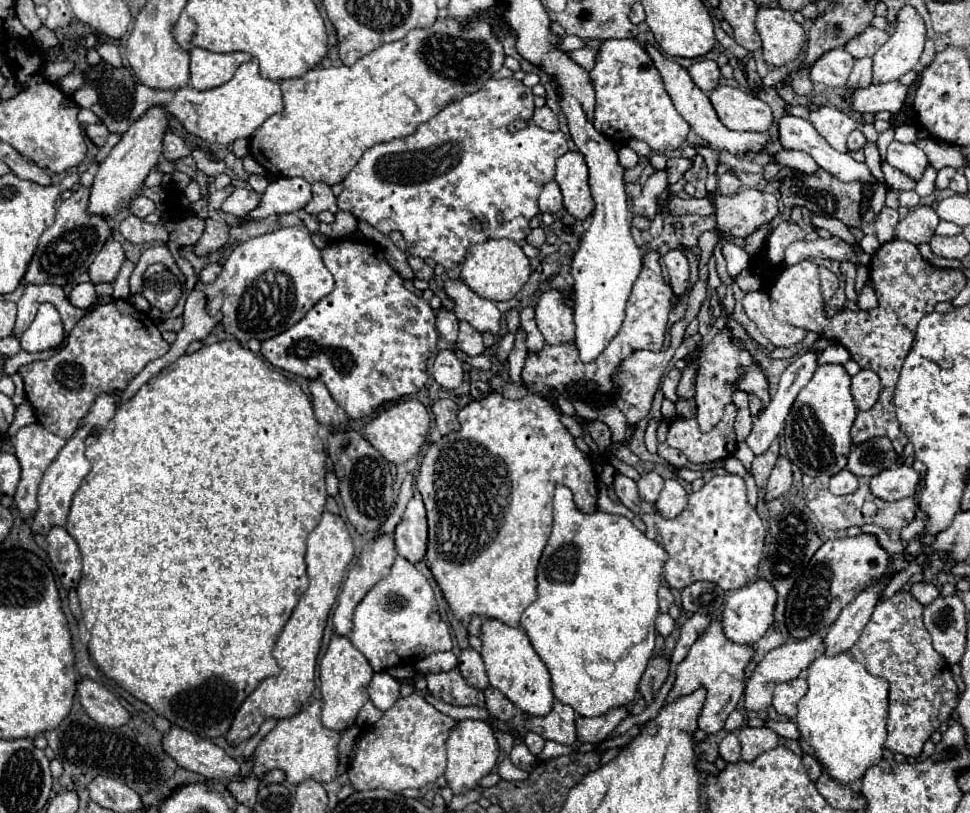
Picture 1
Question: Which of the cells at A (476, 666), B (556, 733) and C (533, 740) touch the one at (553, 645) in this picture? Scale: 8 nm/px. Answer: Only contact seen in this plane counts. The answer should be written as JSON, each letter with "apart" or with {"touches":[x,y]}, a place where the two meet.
{"A":"apart","B":{"touches":[567,704]},"C":"apart"}

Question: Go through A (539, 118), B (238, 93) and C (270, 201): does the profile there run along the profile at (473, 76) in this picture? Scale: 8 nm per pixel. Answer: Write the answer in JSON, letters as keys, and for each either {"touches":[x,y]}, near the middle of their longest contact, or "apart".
{"A":"apart","B":{"touches":[272,114]},"C":{"touches":[296,176]}}

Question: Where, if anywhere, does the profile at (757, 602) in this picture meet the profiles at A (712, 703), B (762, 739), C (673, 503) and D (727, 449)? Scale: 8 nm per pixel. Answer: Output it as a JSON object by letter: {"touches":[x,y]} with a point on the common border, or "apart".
{"A":{"touches":[727,637]},"B":"apart","C":"apart","D":"apart"}

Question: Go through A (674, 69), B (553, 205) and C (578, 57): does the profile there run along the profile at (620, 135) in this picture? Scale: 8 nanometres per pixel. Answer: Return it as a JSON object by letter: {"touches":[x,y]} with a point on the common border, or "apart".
{"A":{"touches":[665,88]},"B":"apart","C":{"touches":[594,62]}}

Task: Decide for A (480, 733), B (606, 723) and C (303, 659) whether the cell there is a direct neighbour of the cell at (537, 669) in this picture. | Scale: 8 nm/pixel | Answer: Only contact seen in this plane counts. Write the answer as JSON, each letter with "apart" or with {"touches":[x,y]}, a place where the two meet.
{"A":"apart","B":"apart","C":"apart"}

